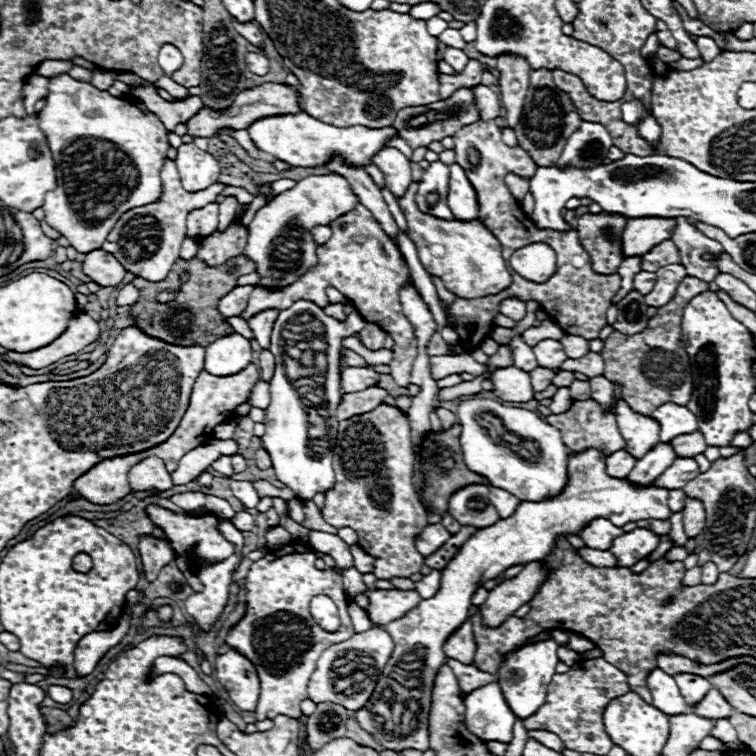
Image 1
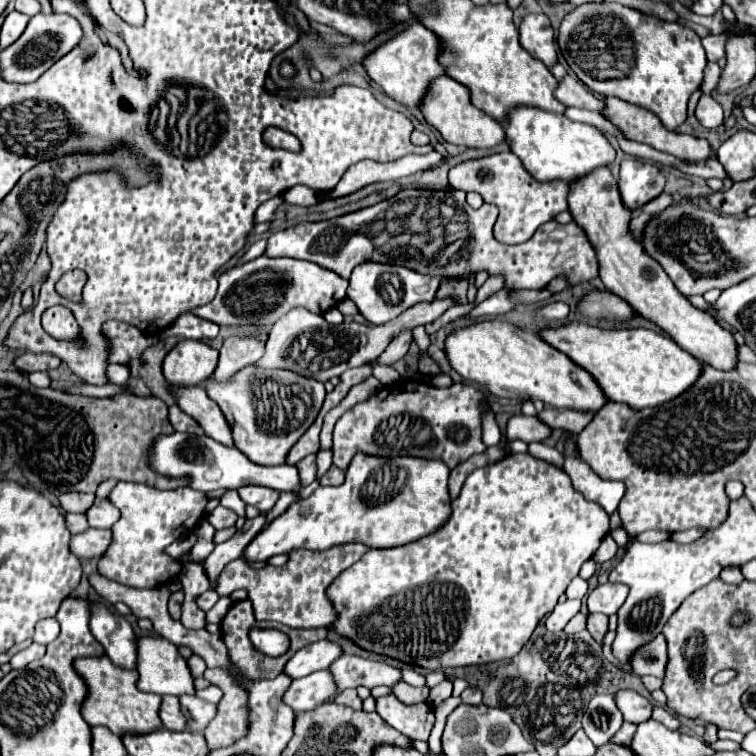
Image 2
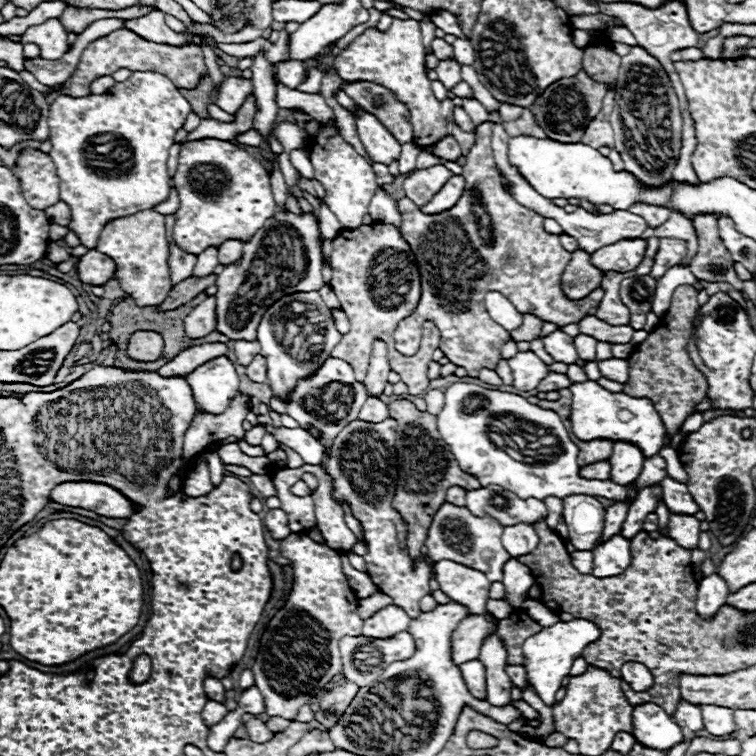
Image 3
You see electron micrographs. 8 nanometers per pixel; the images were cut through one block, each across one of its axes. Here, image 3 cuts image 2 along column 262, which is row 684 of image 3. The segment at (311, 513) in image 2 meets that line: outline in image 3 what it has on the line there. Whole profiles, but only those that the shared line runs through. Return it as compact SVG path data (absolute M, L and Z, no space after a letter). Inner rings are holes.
M574 618L570 622L558 622L550 628L540 630L538 634L526 638L526 642L522 644L522 652L524 652L524 668L526 668L526 678L528 684L532 686L532 690L542 698L542 702L546 702L548 706L552 706L556 700L556 692L562 686L562 678L570 674L572 662L580 656L580 652L586 648L586 644L594 642L600 636L600 630L582 618Z

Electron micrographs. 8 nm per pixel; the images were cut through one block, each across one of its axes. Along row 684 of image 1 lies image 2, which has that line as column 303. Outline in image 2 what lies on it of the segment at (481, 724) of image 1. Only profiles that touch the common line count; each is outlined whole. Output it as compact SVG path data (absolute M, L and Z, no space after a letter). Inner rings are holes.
M184 432L160 436L152 446L150 466L152 466L152 470L156 470L164 476L172 476L172 478L190 476L192 478L190 486L194 490L202 490L202 492L218 490L218 488L240 488L242 484L256 484L256 486L274 488L278 492L294 492L294 494L298 494L298 498L308 498L320 486L318 482L302 486L296 466L290 466L290 464L258 466L258 464L250 462L234 446L224 446L208 436L194 436L194 434L184 434Z

